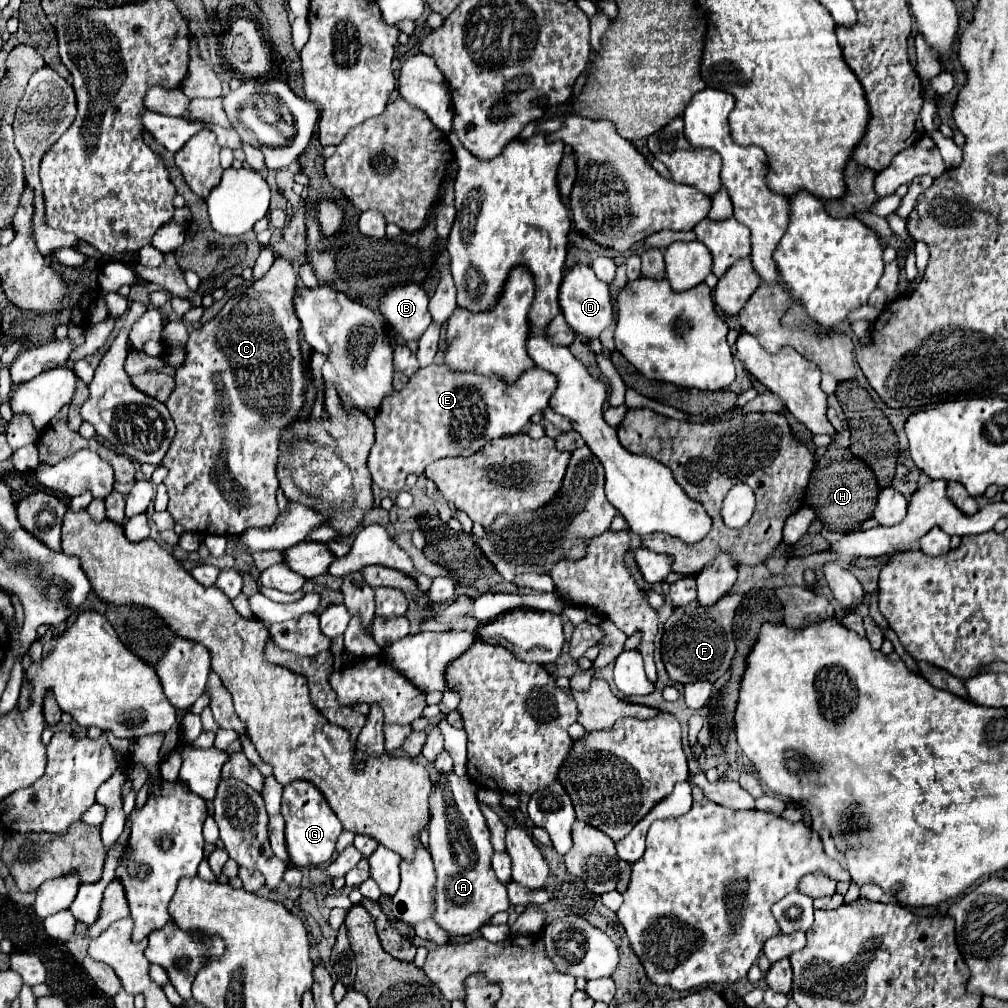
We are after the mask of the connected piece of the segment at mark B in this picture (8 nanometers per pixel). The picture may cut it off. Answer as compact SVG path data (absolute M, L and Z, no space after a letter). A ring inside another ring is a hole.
M415 282L389 290L381 298L379 310L385 316L387 324L395 328L405 338L405 342L421 338L421 334L431 324L429 296Z

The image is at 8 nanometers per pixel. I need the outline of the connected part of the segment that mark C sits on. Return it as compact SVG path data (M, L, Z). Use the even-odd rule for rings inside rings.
M275 258L261 280L237 290L211 322L189 334L187 360L175 372L175 388L165 402L177 434L161 462L169 470L163 480L169 494L167 512L187 532L239 536L249 528L273 526L279 516L276 499L279 481L275 474L279 434L299 418L307 384L313 382L299 352L301 324L293 312L295 288L297 274L291 262Z

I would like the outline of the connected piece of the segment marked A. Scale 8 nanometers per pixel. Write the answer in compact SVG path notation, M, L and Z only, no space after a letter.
M451 770L449 774L441 774L431 794L427 834L429 854L437 872L433 920L451 936L473 934L497 912L505 912L511 906L505 884L491 868L493 846L489 842L489 828L481 814L477 792L479 786L467 774L457 776Z

